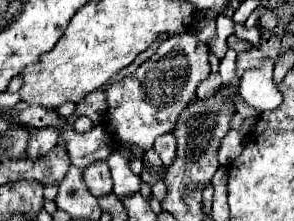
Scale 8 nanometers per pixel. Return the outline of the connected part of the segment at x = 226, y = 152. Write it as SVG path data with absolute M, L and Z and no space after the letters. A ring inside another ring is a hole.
M227 132L227 136L221 140L221 146L219 146L219 162L221 164L229 164L231 160L235 160L241 152L241 146L243 144L243 136L239 136L237 132Z

